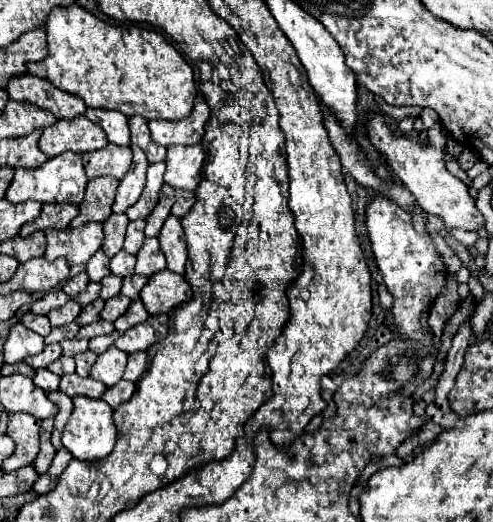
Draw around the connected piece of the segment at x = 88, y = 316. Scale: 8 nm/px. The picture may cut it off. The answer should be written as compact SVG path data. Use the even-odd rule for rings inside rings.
M95 299L93 303L89 303L87 307L83 307L83 311L79 313L79 317L75 319L75 323L77 325L89 325L89 323L95 323L97 319L99 319L99 313L101 313L101 309L103 309L103 299Z

